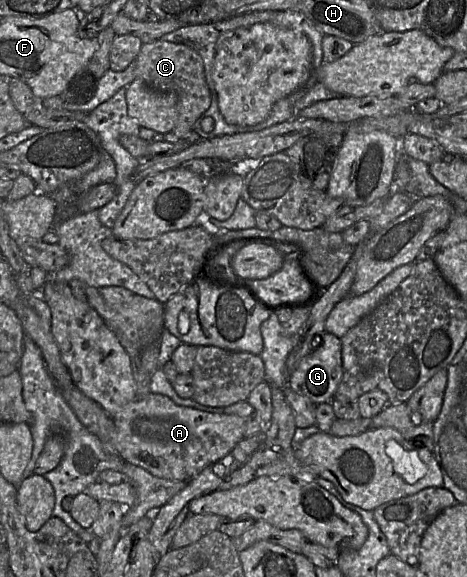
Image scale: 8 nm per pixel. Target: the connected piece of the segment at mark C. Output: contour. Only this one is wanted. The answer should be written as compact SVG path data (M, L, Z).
M155 40L142 43L135 59L135 69L136 78L141 79L149 87L173 91L178 95L178 119L172 132L179 140L185 139L211 104L211 93L205 79L201 56L184 44Z

